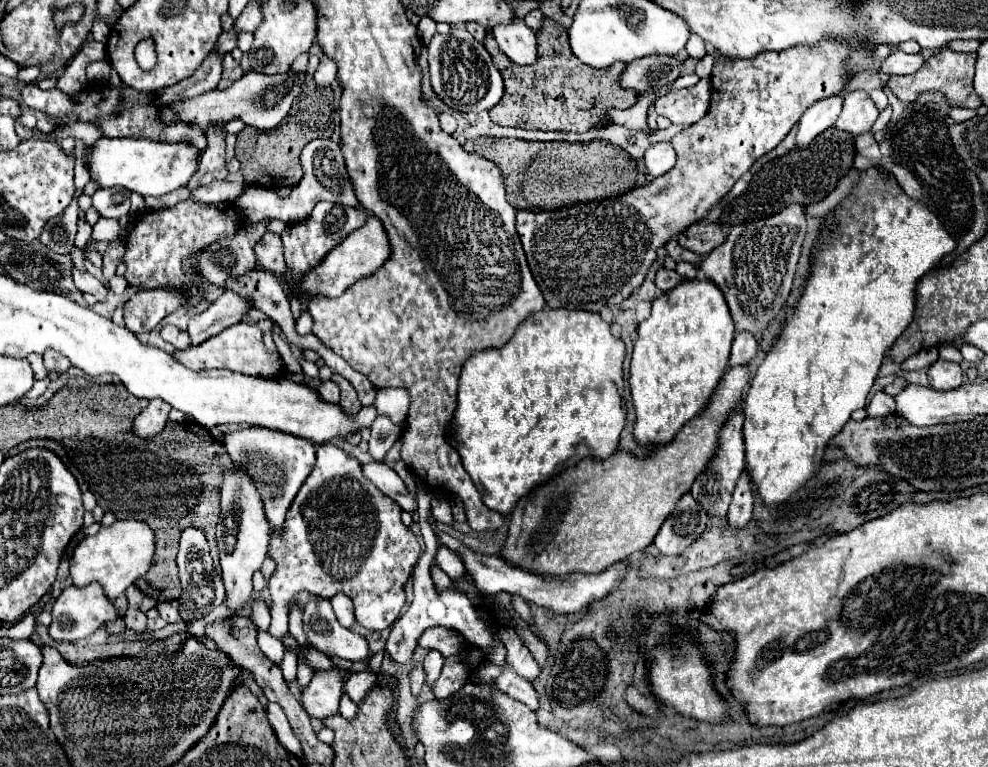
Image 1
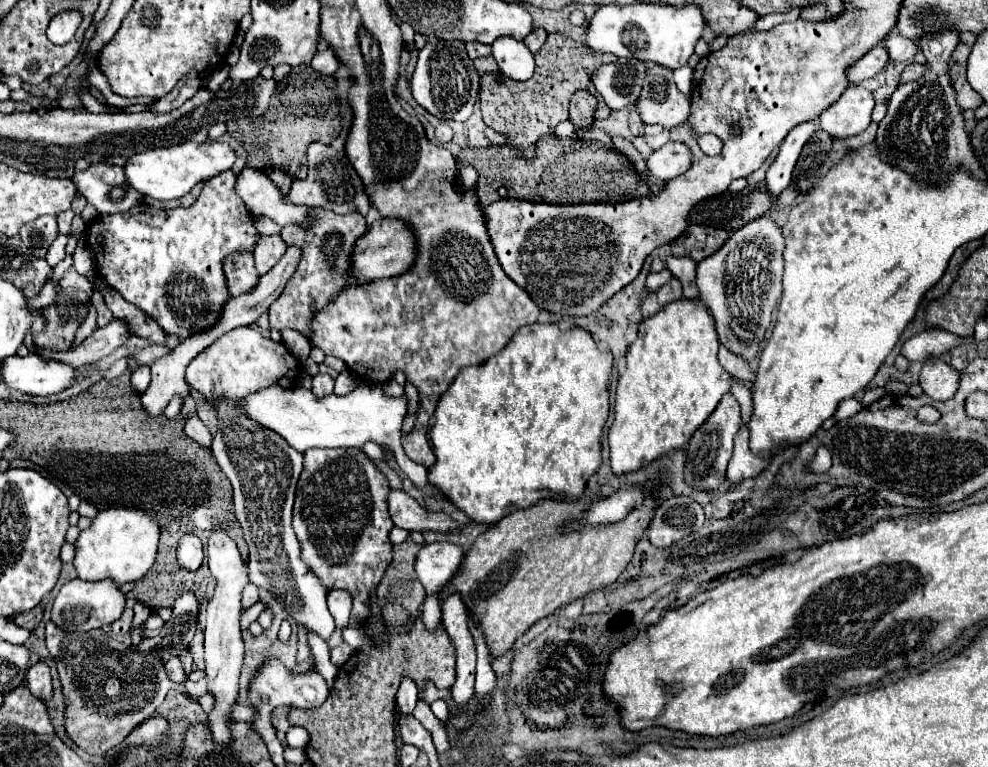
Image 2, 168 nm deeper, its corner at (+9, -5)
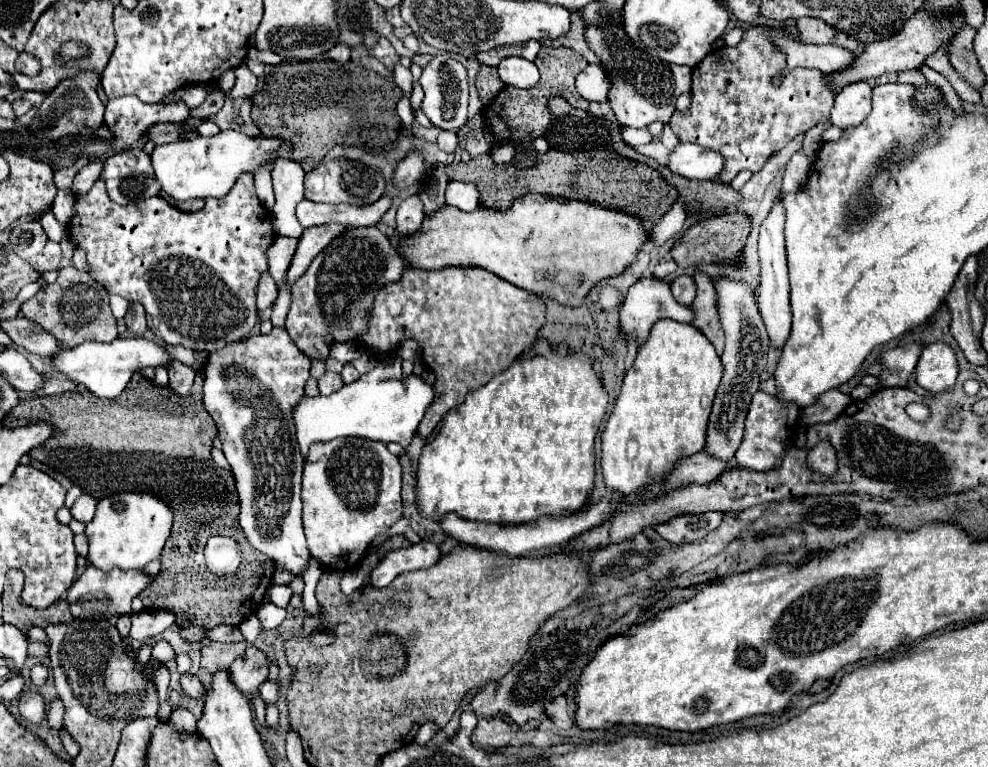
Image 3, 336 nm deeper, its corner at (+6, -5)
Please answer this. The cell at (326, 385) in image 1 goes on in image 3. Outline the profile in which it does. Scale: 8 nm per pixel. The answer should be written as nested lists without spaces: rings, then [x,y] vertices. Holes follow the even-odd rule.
[[[327,371],[327,373],[317,381],[317,385],[319,385],[319,393],[321,393],[321,395],[331,395],[331,393],[339,391],[339,387],[343,387],[345,383],[343,383],[341,373],[329,373],[329,371]]]

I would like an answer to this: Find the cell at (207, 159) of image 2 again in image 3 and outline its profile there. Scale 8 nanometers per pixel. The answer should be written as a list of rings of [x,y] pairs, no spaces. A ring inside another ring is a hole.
[[[221,131],[215,137],[195,137],[191,141],[175,141],[169,145],[159,145],[151,159],[153,159],[153,169],[157,181],[161,181],[163,191],[167,191],[173,199],[185,201],[185,199],[207,199],[215,197],[221,199],[231,191],[233,183],[239,179],[241,173],[257,173],[259,167],[269,167],[273,169],[277,155],[275,151],[283,145],[281,137],[273,139],[259,139],[253,135],[247,135],[243,131]]]

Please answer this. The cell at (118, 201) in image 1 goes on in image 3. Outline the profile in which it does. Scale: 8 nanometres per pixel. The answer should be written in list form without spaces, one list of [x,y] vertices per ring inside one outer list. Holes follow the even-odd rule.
[[[133,147],[105,159],[101,179],[107,183],[109,197],[119,205],[135,205],[161,193],[159,181],[151,171],[151,157],[143,147]]]

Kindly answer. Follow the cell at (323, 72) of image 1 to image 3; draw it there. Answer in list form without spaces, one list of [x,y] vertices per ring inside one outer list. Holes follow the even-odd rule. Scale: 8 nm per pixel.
[[[339,43],[339,45],[335,45],[335,47],[329,51],[329,57],[335,59],[335,61],[339,61],[339,63],[347,63],[347,61],[351,59],[351,49],[349,49],[349,45]]]

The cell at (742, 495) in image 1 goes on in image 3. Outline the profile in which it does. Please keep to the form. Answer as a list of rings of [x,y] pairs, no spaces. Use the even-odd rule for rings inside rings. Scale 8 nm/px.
[[[757,391],[753,395],[747,419],[745,419],[745,437],[743,443],[735,455],[737,465],[751,469],[751,471],[769,471],[775,467],[779,455],[783,453],[785,445],[789,443],[793,429],[797,425],[799,407],[795,403],[779,403],[773,395],[767,395],[765,391]],[[787,423],[787,429],[785,429]]]

